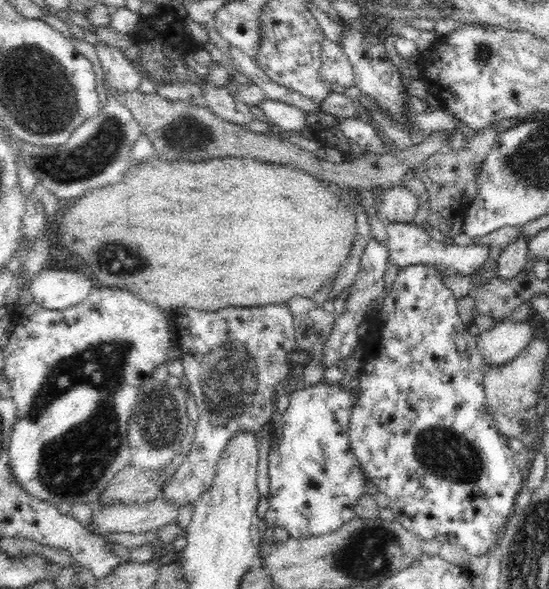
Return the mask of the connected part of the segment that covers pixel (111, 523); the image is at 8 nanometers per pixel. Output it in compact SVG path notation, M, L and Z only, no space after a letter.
M160 496L147 504L115 503L108 507L95 505L92 524L86 526L90 533L130 532L142 534L156 531L160 526L174 524L181 506L167 502Z

